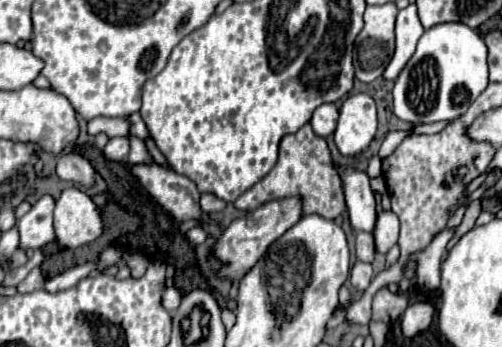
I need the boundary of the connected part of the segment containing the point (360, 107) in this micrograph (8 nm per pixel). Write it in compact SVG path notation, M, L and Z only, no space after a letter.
M366 93L350 95L342 109L334 131L334 143L344 157L360 155L368 149L376 135L376 105Z

